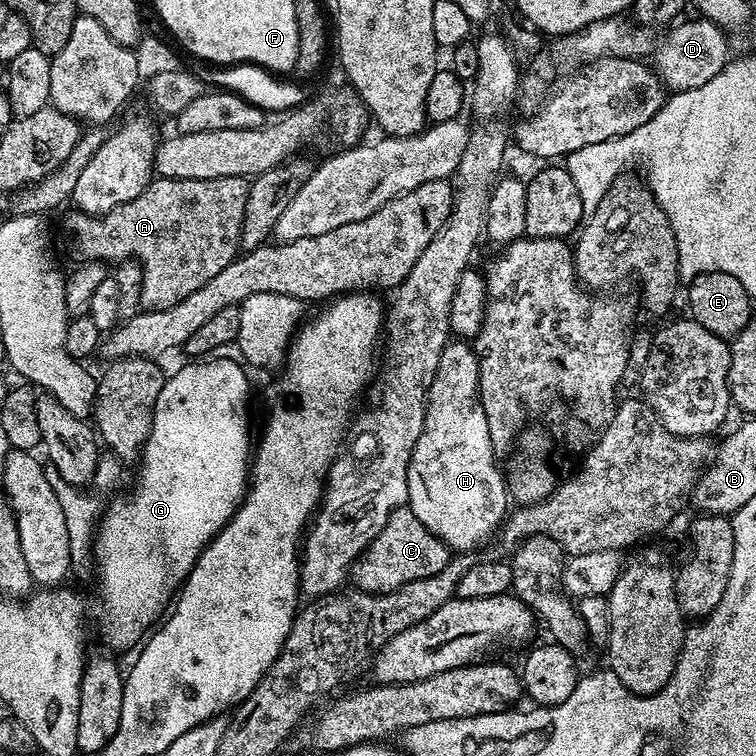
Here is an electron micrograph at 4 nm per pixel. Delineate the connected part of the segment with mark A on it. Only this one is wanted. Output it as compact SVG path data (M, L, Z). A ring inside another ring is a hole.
M165 176L153 178L146 186L146 190L142 190L142 194L138 194L138 198L130 198L130 202L122 202L122 206L114 206L114 210L110 210L101 216L88 216L85 212L72 210L72 213L64 220L64 232L68 235L73 250L80 255L79 259L81 261L98 260L109 262L108 260L112 260L111 262L119 262L131 259L137 260L142 266L141 309L146 312L170 310L170 306L178 306L178 302L182 302L182 298L190 298L190 294L194 294L194 290L198 290L198 286L206 286L206 282L210 282L210 278L214 278L214 274L226 270L226 266L230 266L230 262L236 259L241 251L240 235L242 234L242 222L246 214L248 185L249 181L245 178L166 178Z

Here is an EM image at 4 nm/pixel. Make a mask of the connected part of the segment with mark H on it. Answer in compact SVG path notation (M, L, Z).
M453 339L438 358L438 370L434 382L430 382L428 401L424 407L422 434L412 451L408 467L408 503L414 518L430 530L453 553L468 554L479 544L497 535L509 515L510 493L505 477L500 476L498 457L490 442L490 426L486 426L486 414L480 405L480 379L475 347L463 339Z

